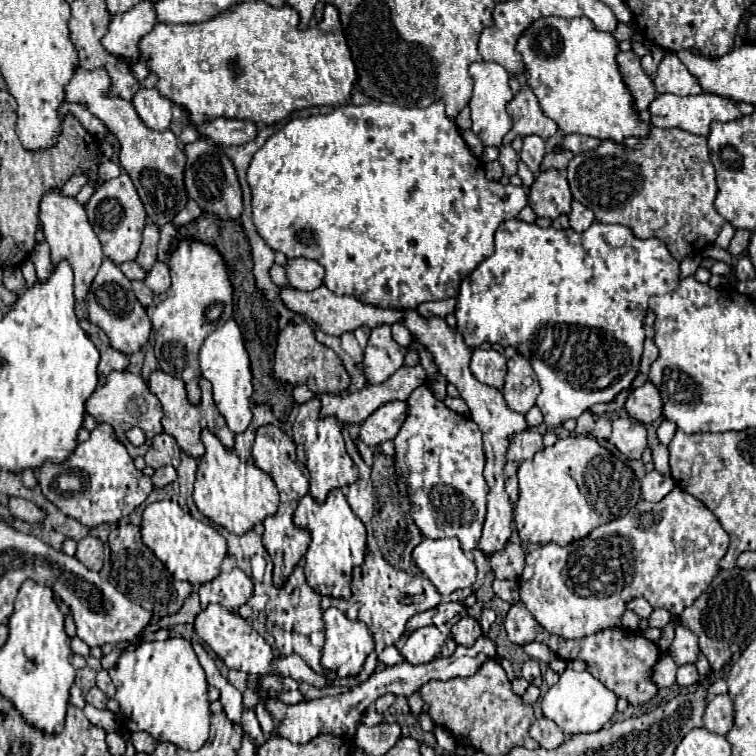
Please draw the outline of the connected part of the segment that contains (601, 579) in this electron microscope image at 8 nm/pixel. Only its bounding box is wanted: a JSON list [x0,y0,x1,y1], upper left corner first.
[518,486,730,638]

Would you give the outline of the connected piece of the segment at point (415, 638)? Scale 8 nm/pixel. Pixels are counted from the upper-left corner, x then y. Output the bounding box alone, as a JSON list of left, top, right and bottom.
[400,626,444,664]

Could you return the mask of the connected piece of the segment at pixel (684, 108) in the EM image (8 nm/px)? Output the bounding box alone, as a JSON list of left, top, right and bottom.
[650,94,742,136]

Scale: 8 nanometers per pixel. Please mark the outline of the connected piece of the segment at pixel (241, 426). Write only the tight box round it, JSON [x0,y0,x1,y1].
[200,320,252,432]

